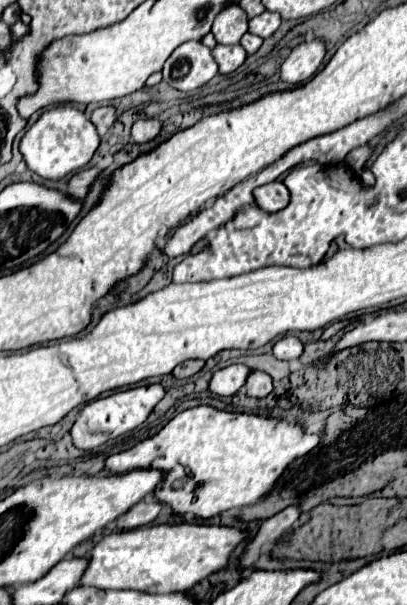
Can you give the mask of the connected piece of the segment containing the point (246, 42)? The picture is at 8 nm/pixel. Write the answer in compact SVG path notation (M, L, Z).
M251 32L243 34L243 38L241 38L241 46L247 50L247 54L255 54L261 44L263 44L263 40L259 36L253 36Z

